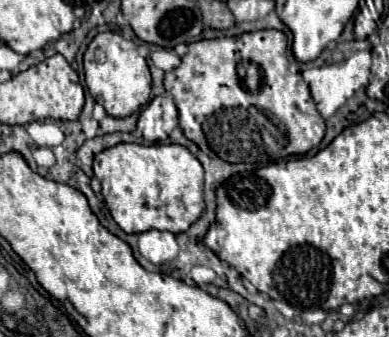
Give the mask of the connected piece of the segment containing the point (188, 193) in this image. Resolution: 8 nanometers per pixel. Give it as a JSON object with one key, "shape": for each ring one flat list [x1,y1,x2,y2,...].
{"shape":[[117,144,95,156,95,176,101,182,105,206,127,234,147,230,185,232,205,210,203,166,179,144]]}

